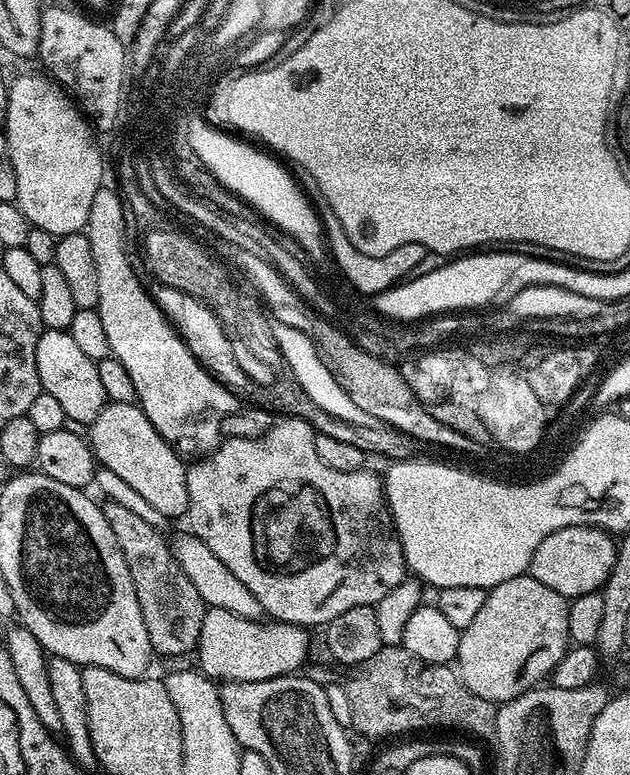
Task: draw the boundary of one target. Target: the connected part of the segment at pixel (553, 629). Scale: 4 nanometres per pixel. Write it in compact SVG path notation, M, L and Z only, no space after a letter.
M530 574L515 576L489 588L485 604L470 621L470 626L463 628L460 634L455 663L460 664L458 675L464 685L478 698L497 706L526 694L531 688L540 688L568 653L568 605L569 601L558 594L558 590L542 586L542 582L538 582Z

